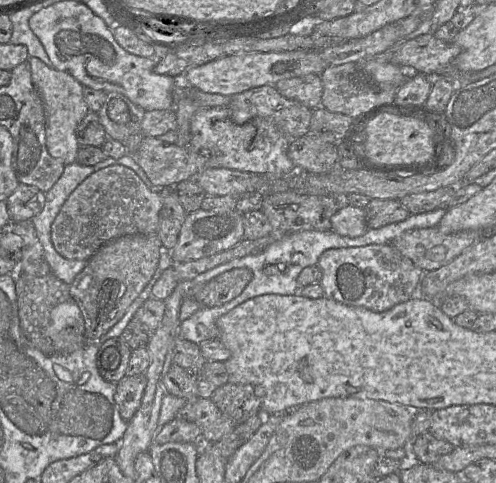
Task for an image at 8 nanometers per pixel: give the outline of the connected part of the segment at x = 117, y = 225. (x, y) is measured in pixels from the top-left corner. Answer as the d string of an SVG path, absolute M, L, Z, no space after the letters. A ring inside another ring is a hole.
M123 165L94 171L69 195L51 226L56 251L70 260L88 261L108 241L131 234L157 234L163 200L160 189L148 188Z

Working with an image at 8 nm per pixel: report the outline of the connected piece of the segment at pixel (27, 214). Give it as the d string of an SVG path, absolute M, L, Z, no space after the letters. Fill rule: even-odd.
M20 183L5 202L11 220L21 222L31 220L39 214L44 208L45 200L43 191L35 186Z

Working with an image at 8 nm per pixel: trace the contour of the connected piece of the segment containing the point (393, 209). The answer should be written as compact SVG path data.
M371 198L364 208L368 228L380 228L405 220L410 212L399 200Z

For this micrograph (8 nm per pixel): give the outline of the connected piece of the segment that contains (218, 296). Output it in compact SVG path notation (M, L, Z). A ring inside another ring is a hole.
M247 268L226 271L208 283L193 288L193 298L202 308L221 306L242 293L252 278Z

